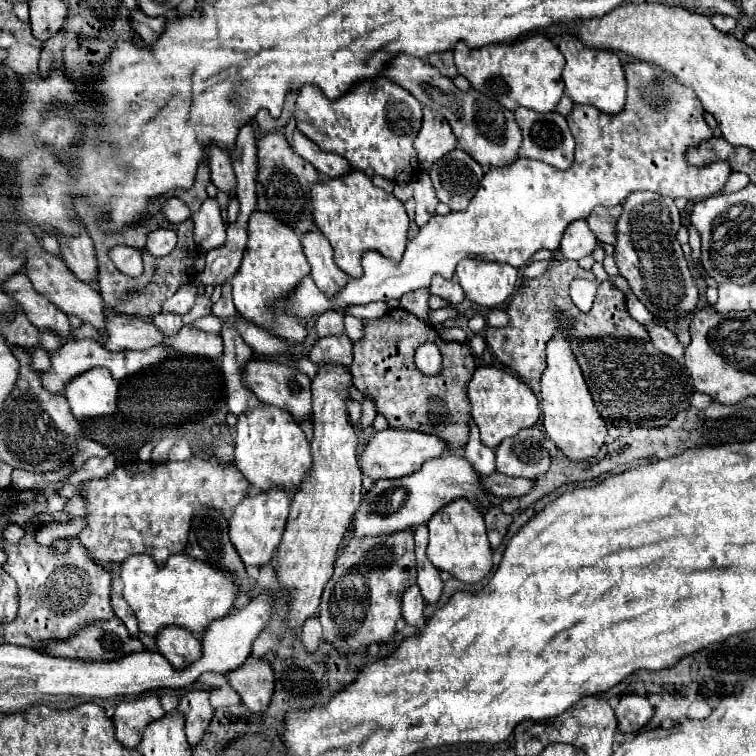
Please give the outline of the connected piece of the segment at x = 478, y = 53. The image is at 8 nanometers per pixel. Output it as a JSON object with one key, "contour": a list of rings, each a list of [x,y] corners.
{"contour":[[[530,35],[514,41],[512,45],[486,45],[472,51],[464,43],[458,43],[454,47],[454,63],[458,73],[470,81],[472,89],[500,101],[512,111],[516,107],[526,107],[540,113],[554,111],[564,93],[564,55],[544,35]]]}

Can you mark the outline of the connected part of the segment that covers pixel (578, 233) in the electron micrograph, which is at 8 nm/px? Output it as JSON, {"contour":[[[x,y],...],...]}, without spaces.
{"contour":[[[574,221],[572,225],[568,225],[568,229],[564,231],[564,237],[562,237],[562,253],[564,253],[564,259],[582,259],[586,255],[590,255],[596,247],[596,237],[594,233],[588,229],[586,221]]]}

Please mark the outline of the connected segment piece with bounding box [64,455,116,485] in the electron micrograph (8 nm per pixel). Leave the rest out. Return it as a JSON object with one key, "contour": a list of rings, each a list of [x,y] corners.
{"contour":[[[108,455],[104,459],[88,459],[78,471],[74,471],[72,475],[68,475],[64,479],[64,483],[82,483],[82,481],[88,481],[88,479],[102,479],[102,477],[108,477],[116,467],[116,459],[114,455]]]}

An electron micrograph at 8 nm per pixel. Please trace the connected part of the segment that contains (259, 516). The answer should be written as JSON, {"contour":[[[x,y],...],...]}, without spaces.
{"contour":[[[272,491],[272,493],[260,493],[260,495],[248,495],[232,513],[230,517],[230,541],[236,547],[242,563],[246,567],[262,567],[268,565],[274,557],[276,547],[280,545],[286,517],[290,511],[290,497],[284,491]]]}

